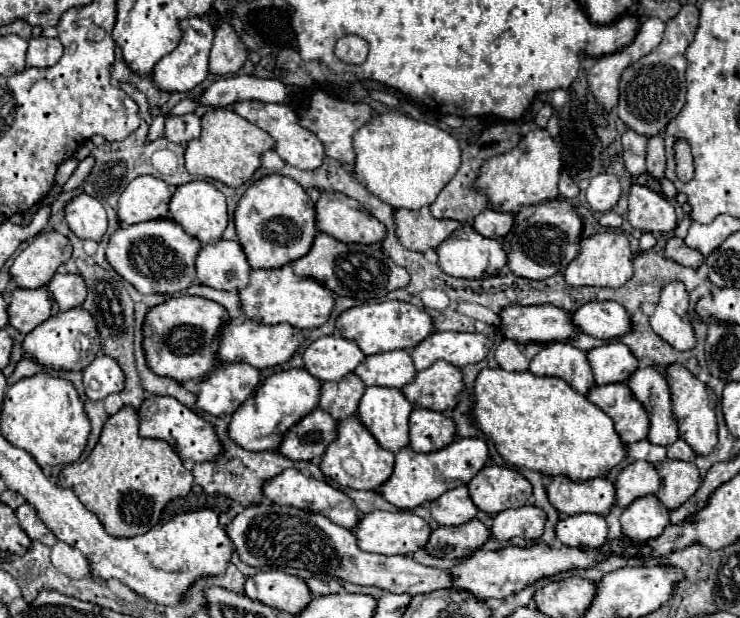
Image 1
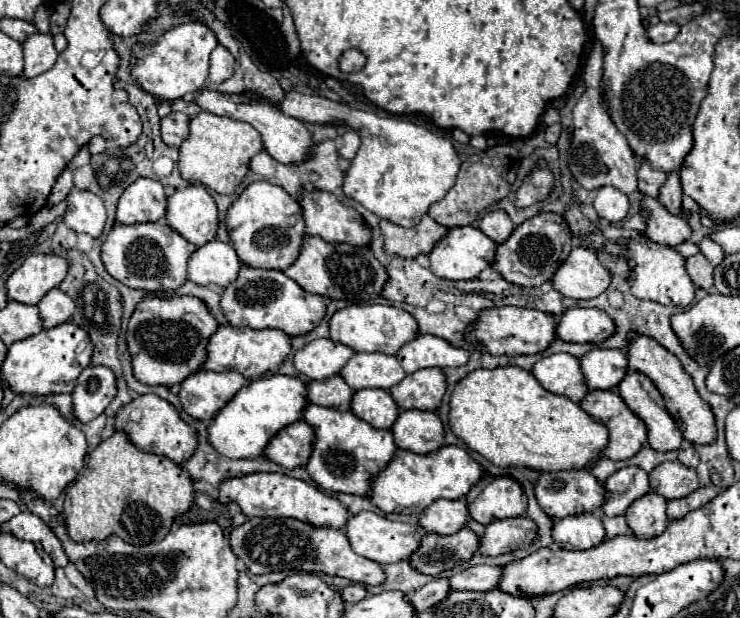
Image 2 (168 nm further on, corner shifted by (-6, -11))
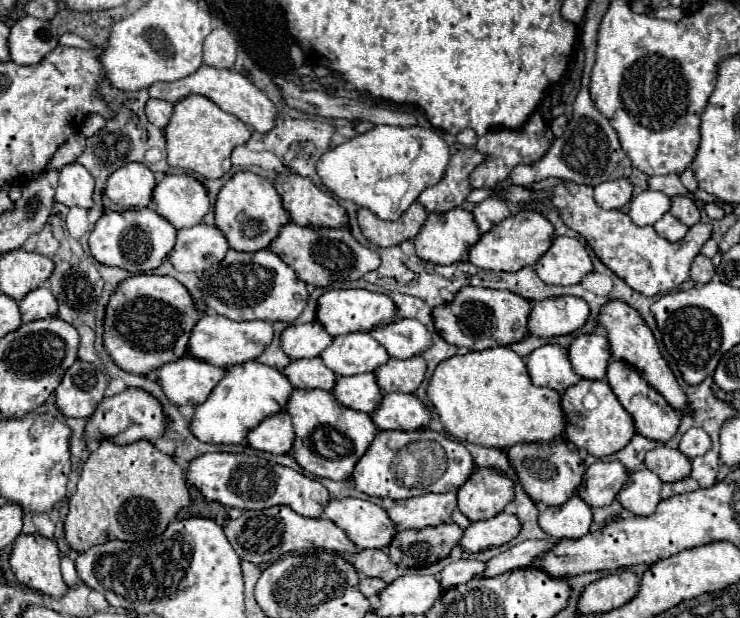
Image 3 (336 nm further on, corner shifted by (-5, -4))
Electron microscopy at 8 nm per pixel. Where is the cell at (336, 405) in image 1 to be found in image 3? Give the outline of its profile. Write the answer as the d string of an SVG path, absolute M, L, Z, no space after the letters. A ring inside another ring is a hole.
M321 358L315 360L291 360L291 364L283 370L283 374L291 380L295 388L321 388L331 392L335 388L337 374L331 372Z

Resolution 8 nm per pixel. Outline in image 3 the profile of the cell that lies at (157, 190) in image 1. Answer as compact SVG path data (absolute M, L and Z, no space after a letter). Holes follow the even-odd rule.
M123 164L123 168L119 168L119 172L113 172L107 180L103 194L105 210L125 212L151 206L155 186L155 174L147 166Z

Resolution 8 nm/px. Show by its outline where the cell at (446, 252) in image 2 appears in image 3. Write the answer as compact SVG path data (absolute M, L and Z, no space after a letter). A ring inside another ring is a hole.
M453 208L451 212L445 212L445 214L429 214L425 226L415 236L413 244L415 244L415 250L421 260L431 262L431 264L449 266L449 264L465 260L469 248L473 244L477 244L479 238L481 238L481 232L473 220L473 214L467 212L465 208Z

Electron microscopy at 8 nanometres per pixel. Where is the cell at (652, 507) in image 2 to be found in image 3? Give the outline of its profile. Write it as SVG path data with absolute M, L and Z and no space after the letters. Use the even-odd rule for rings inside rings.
M639 470L629 476L619 492L621 506L635 516L651 516L661 502L661 480L651 470Z

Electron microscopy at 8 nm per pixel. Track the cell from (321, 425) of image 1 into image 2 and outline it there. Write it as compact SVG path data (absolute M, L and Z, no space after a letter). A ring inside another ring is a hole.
M296 421L284 429L280 429L266 445L264 455L274 463L294 469L308 463L314 443L314 431L304 421Z

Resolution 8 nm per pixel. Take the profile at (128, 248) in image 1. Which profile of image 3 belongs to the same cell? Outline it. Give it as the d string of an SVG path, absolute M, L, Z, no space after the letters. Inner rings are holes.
M137 208L127 212L105 212L89 236L89 248L97 262L123 268L131 274L145 274L159 268L175 248L177 230L153 208Z

